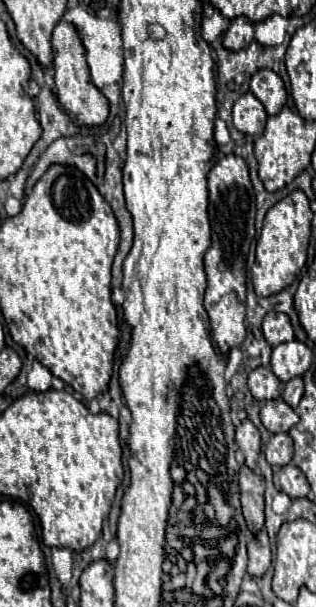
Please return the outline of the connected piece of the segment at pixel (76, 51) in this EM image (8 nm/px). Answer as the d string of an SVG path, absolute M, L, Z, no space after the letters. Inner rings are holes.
M61 20L53 30L53 66L55 66L55 88L57 88L57 100L61 100L61 106L75 114L77 126L99 126L109 116L109 104L107 98L93 86L89 80L89 66L85 60L85 48L81 44L79 32L73 24Z

